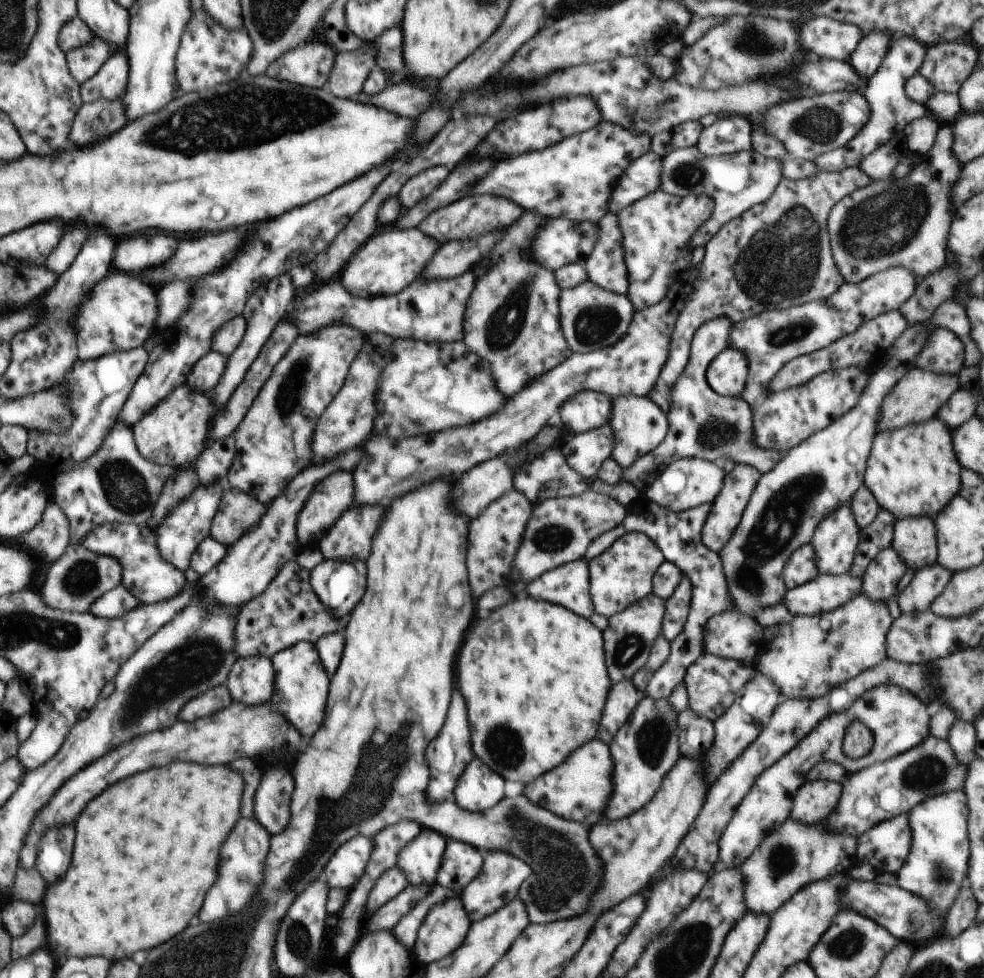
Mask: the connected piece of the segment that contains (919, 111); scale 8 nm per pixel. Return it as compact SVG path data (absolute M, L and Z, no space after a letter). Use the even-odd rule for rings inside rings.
M906 36L894 38L886 58L882 60L882 66L868 80L866 90L863 90L870 106L868 122L846 147L837 148L835 151L830 151L816 158L814 162L818 171L840 172L847 168L858 167L874 150L886 144L896 134L907 131L908 124L926 114L925 106L910 99L904 90L906 80L910 76L914 76L918 72L920 64L923 63L925 52L926 50L922 48L922 44L918 44L912 38L906 38Z

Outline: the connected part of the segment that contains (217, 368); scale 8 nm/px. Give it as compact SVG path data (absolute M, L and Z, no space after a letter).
M210 351L193 366L185 384L199 393L212 392L224 372L226 363L225 355Z

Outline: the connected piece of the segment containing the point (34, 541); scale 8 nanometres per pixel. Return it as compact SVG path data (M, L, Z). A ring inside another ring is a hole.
M48 500L40 522L23 535L22 544L33 550L42 559L43 576L39 578L42 586L45 574L55 560L58 560L69 545L69 522L63 510L52 500Z

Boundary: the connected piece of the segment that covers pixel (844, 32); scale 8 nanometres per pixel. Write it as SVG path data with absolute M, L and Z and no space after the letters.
M814 18L799 26L802 46L818 58L846 60L856 50L862 32L854 24L840 24L830 18Z

